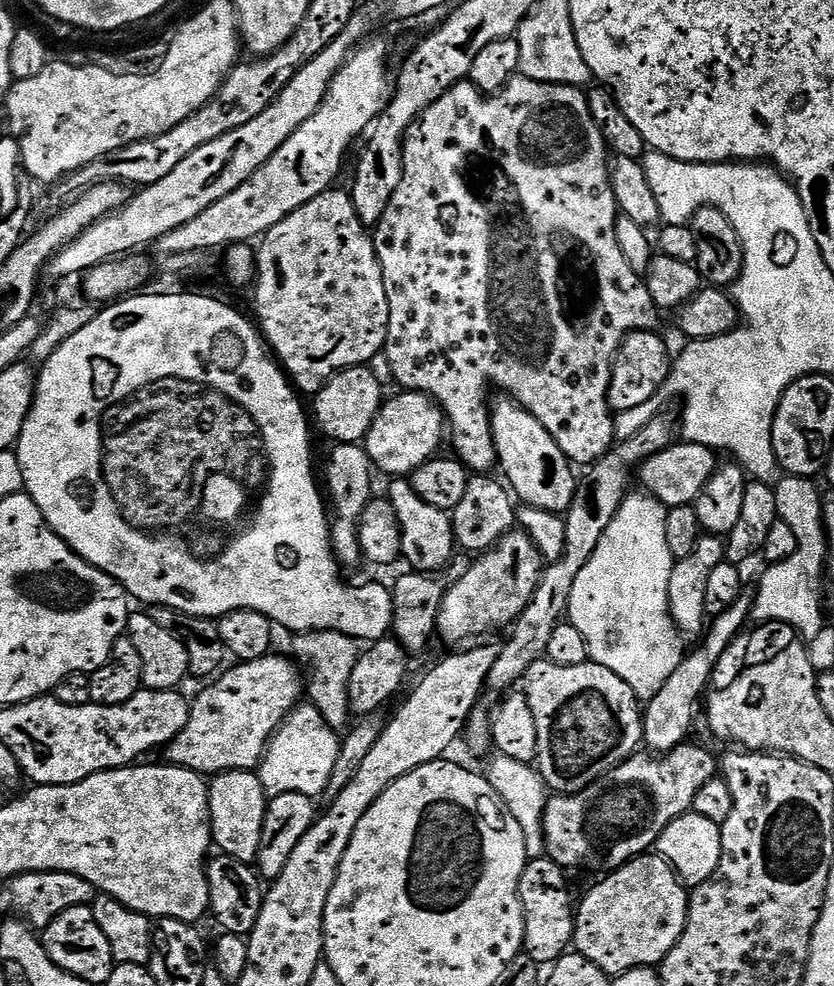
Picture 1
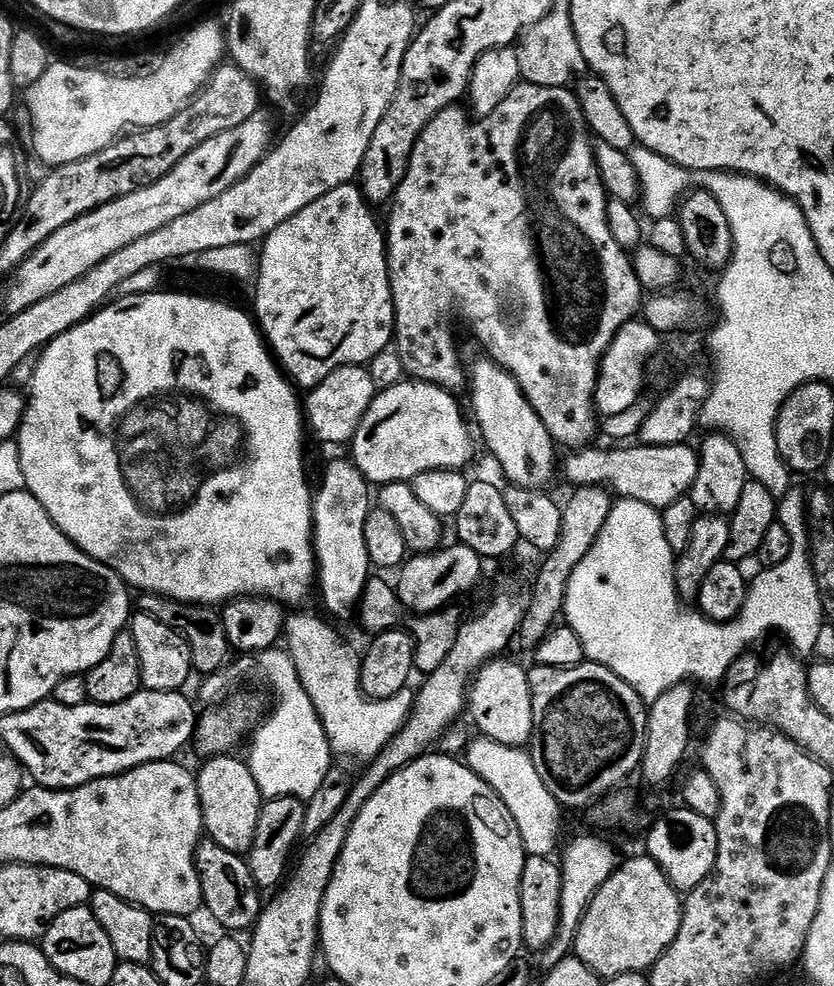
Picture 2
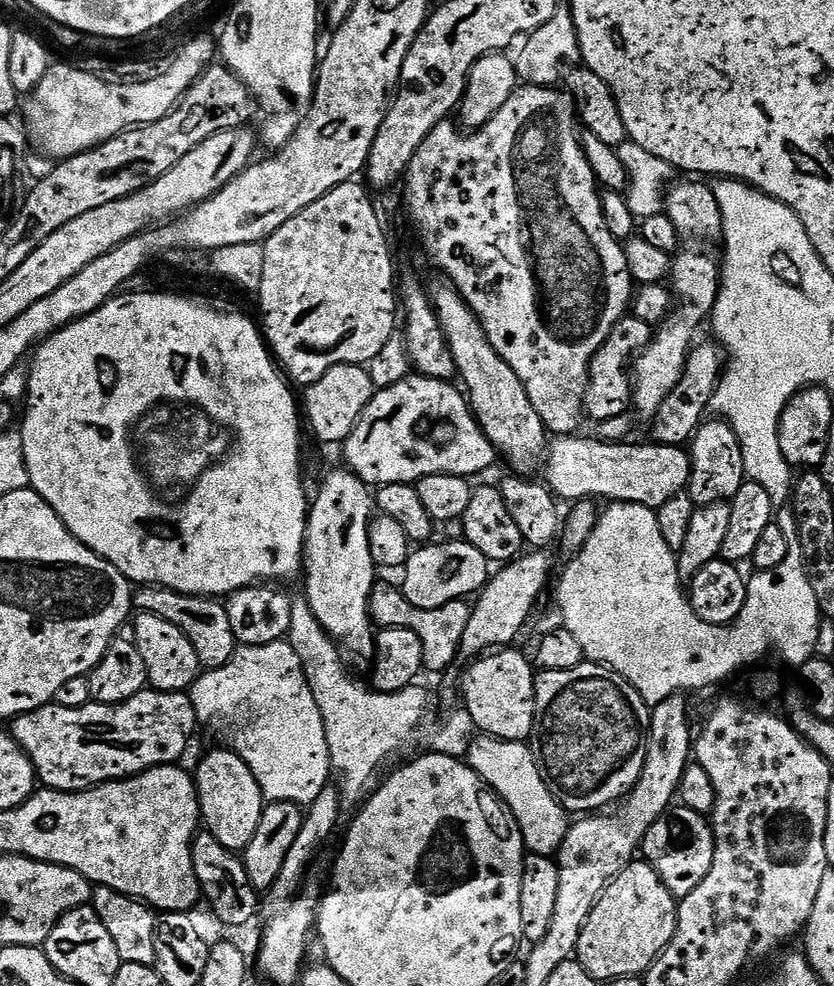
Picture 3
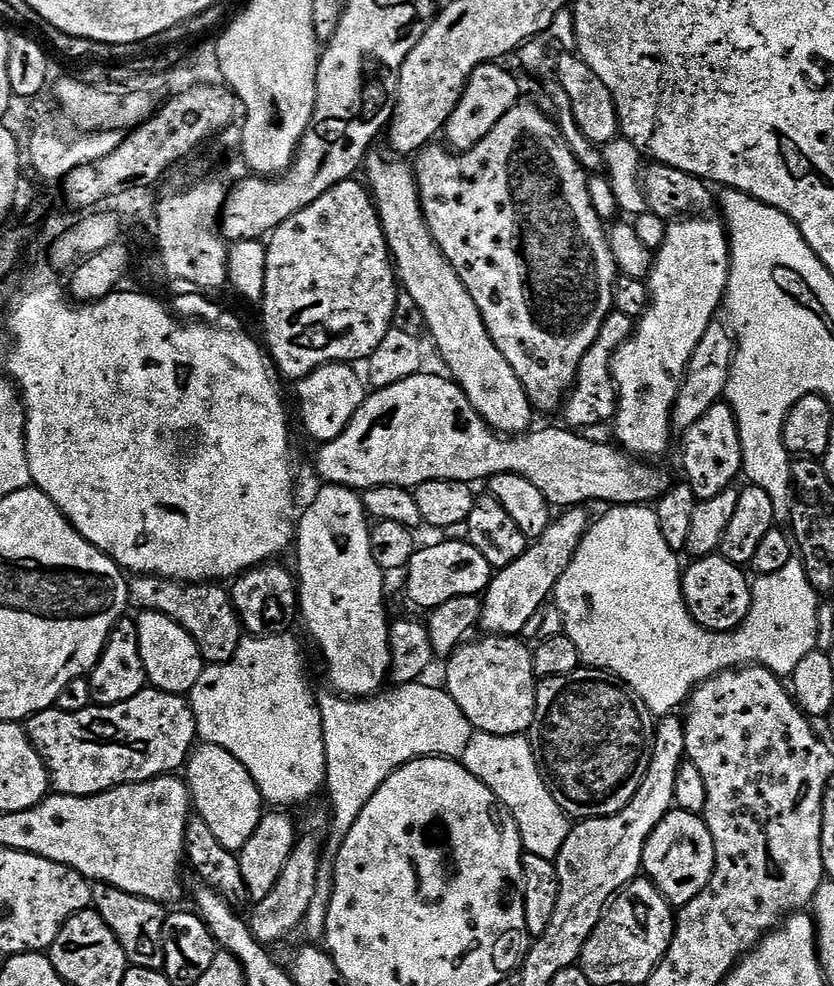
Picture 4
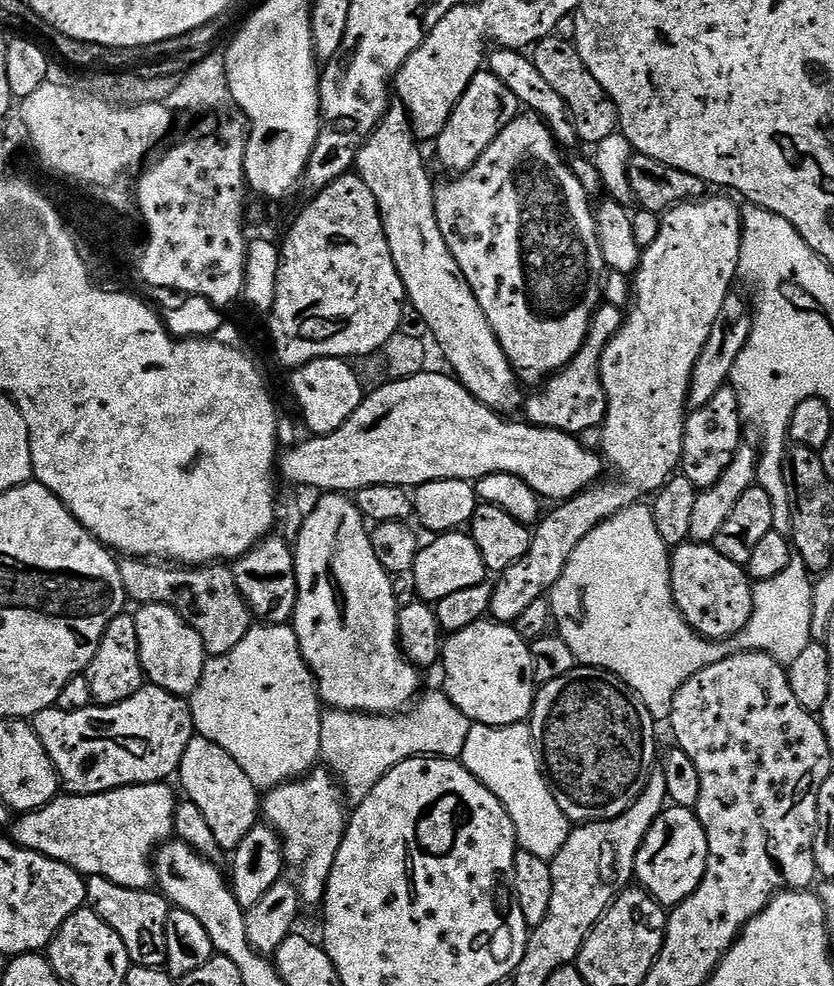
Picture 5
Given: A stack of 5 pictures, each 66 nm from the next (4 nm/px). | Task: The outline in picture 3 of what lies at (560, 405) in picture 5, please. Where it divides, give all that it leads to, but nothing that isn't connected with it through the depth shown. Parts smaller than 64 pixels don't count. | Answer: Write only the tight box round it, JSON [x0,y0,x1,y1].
[584,314,653,421]

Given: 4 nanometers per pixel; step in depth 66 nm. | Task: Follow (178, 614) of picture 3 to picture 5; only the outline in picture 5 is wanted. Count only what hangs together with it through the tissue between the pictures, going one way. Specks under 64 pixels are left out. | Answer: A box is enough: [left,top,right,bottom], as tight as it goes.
[119,558,254,657]

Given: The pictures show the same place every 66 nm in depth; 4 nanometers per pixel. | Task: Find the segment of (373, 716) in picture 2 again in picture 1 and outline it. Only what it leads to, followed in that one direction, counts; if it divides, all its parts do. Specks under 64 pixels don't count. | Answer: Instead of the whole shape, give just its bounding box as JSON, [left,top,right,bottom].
[291,632,358,729]

